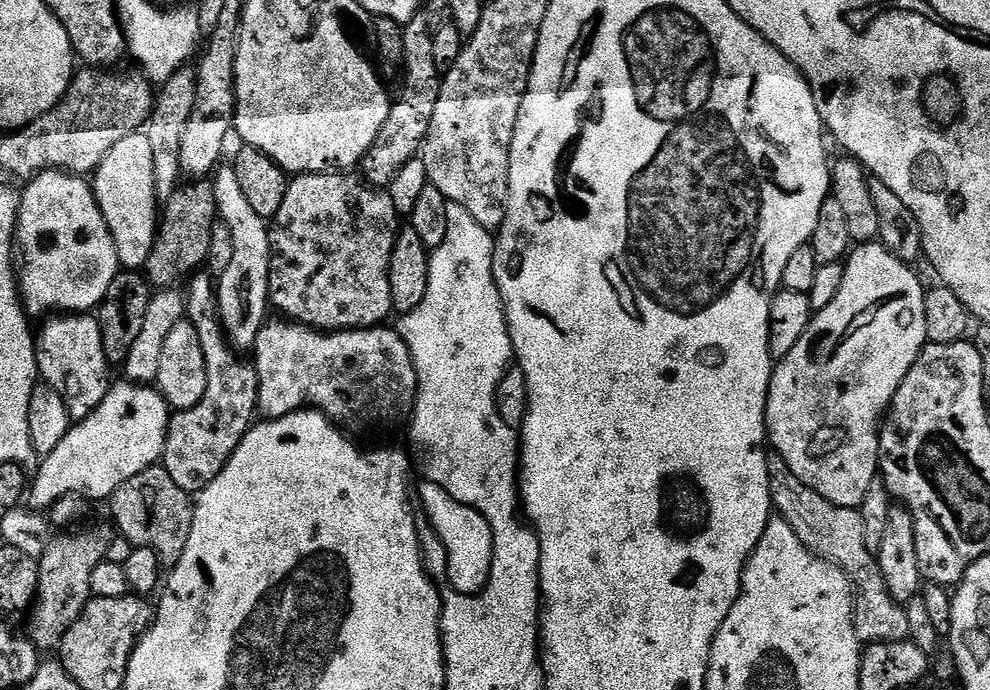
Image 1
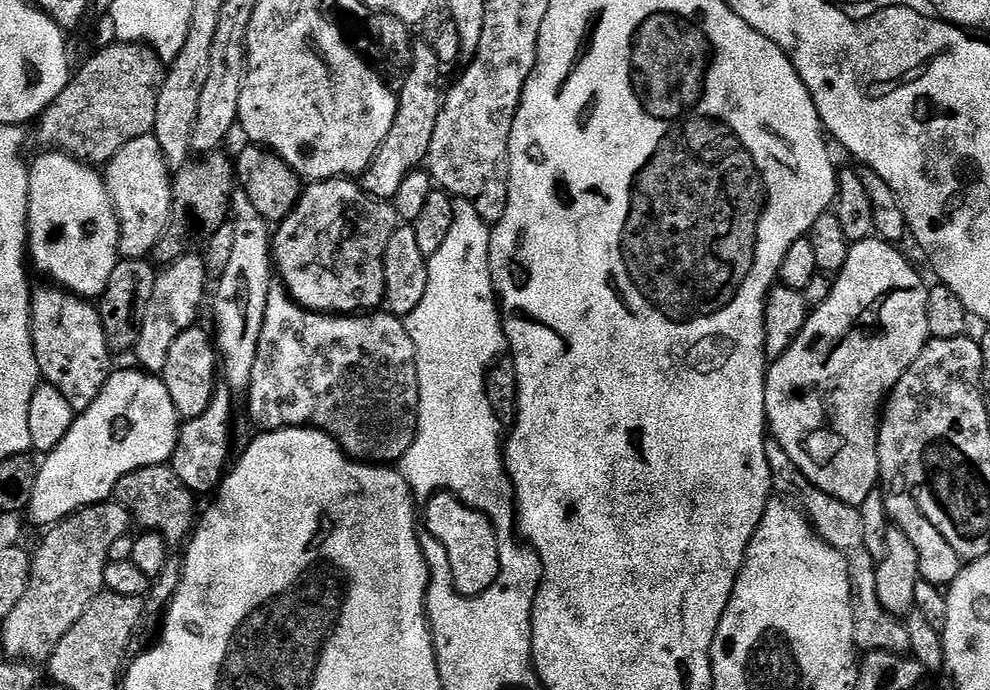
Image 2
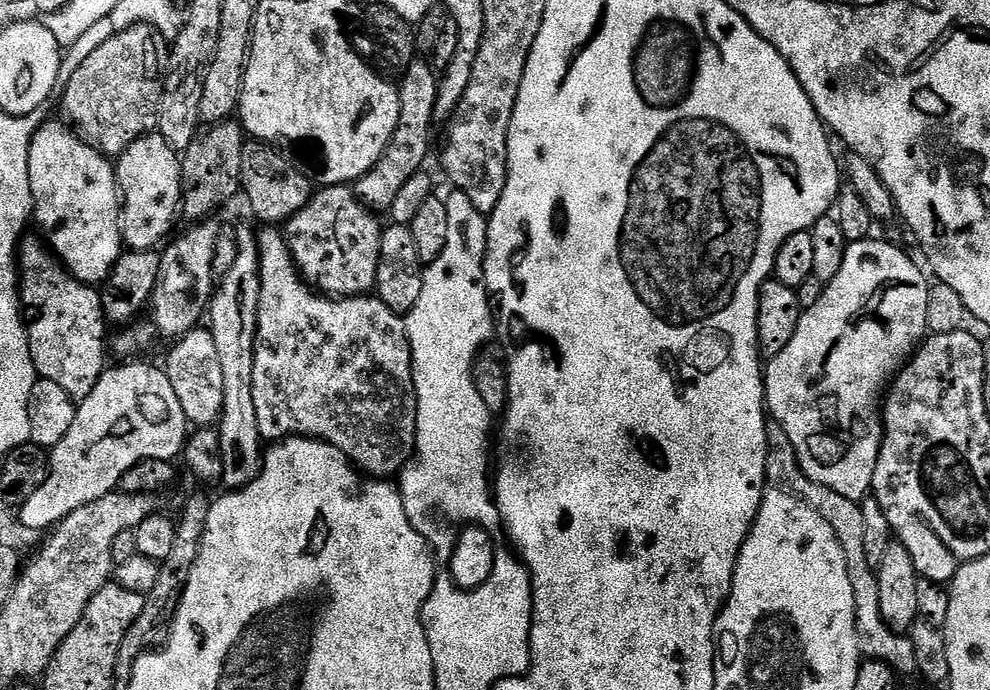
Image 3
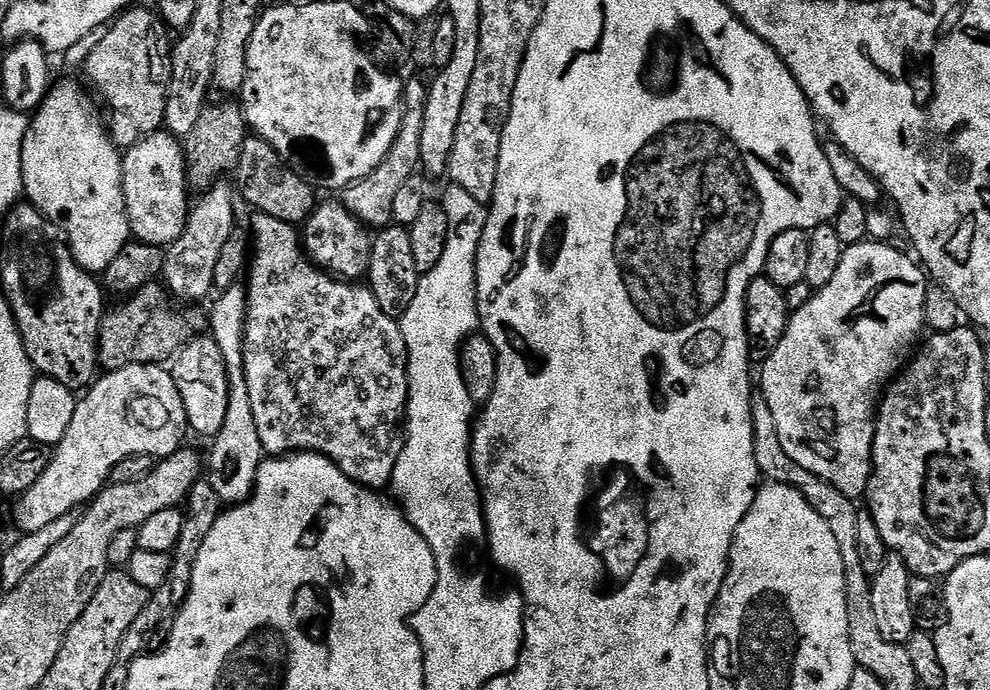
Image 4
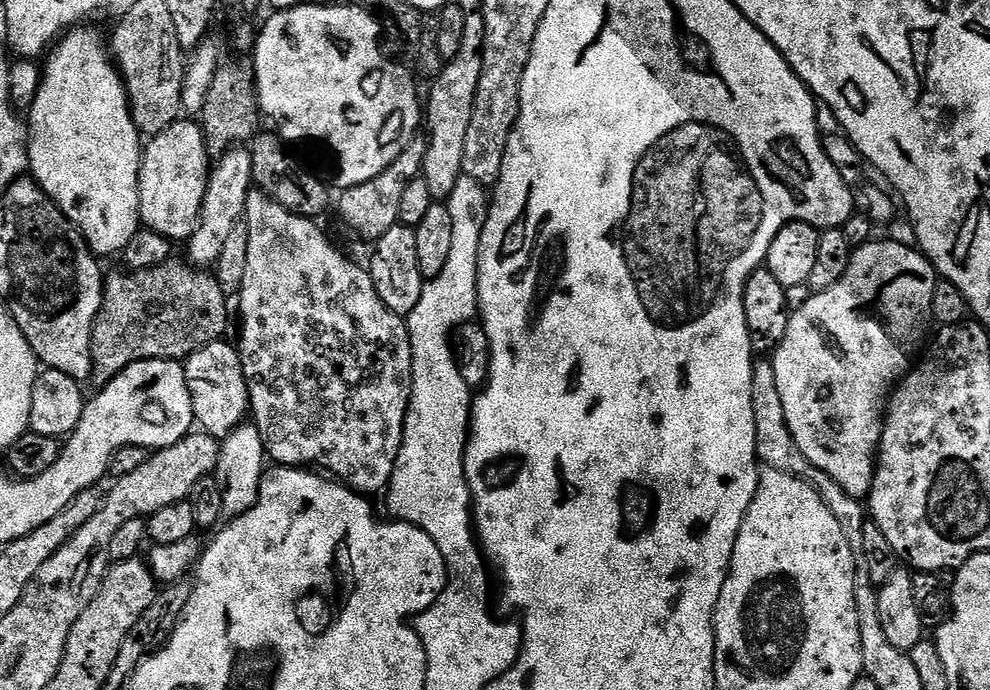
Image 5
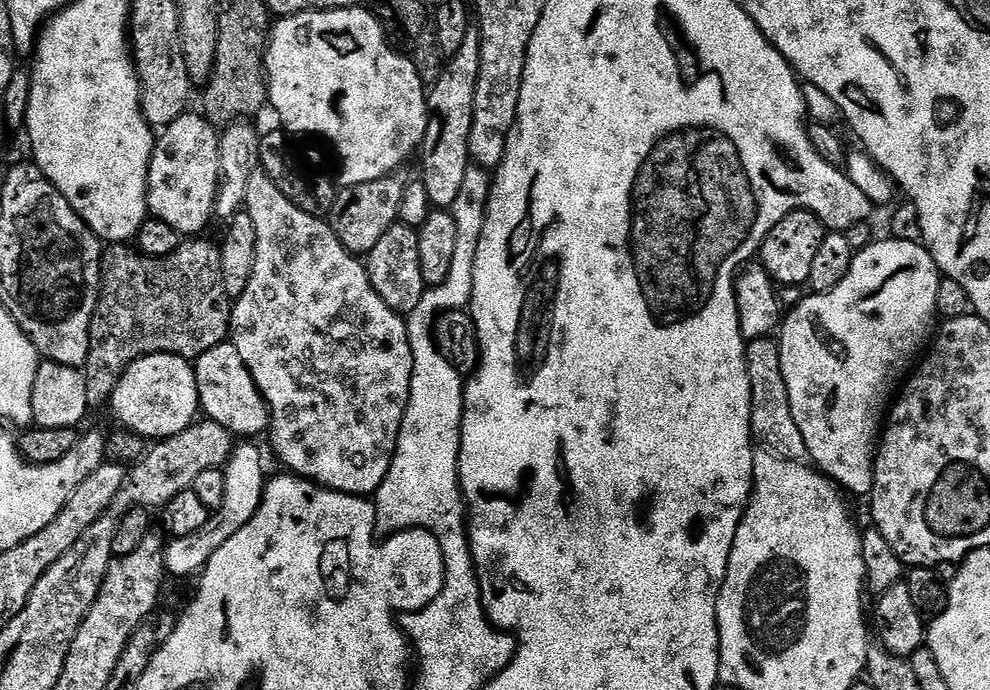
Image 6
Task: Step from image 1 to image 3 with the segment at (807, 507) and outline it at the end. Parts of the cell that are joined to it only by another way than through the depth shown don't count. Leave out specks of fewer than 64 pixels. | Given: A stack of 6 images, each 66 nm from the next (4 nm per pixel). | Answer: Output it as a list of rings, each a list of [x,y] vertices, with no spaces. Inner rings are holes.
[[[769,419],[768,427],[768,478],[769,481],[780,485],[782,488],[797,495],[826,518],[828,524],[835,531],[844,553],[848,560],[848,573],[851,574],[850,582],[854,586],[856,604],[857,632],[860,635],[861,653],[868,660],[883,660],[885,664],[892,665],[893,669],[912,668],[915,648],[911,639],[892,632],[880,617],[878,610],[878,584],[873,565],[868,560],[866,548],[866,518],[857,501],[848,499],[837,491],[830,490],[821,484],[816,484],[800,469],[796,461],[796,452],[792,448],[790,438],[782,430],[777,420]]]

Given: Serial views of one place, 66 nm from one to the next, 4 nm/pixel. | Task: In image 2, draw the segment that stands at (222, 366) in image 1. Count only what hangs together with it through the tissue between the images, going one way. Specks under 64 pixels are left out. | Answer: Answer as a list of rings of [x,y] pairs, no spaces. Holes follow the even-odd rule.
[[[217,387],[206,410],[198,417],[185,419],[180,425],[170,466],[174,474],[182,478],[182,486],[189,488],[193,494],[215,493],[226,475],[230,464],[228,455],[232,452],[232,396],[234,392],[231,387]]]

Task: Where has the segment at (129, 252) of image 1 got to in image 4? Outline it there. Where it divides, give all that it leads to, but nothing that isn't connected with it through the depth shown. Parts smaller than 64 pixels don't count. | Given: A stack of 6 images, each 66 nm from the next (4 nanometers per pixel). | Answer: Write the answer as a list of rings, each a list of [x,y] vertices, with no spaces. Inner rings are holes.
[[[167,130],[153,132],[131,145],[123,153],[122,159],[131,235],[137,240],[171,246],[186,230],[190,211],[186,152],[181,141]]]

